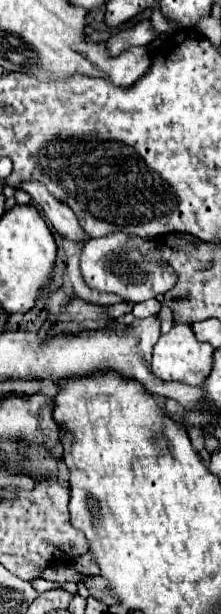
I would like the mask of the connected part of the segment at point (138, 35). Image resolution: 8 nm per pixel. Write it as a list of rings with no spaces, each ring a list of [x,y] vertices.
[[[142,20],[128,30],[120,30],[116,36],[112,36],[106,42],[106,46],[108,46],[110,54],[120,54],[120,52],[128,50],[130,46],[148,46],[150,42],[154,42],[158,38],[160,38],[160,34],[156,34],[152,30],[150,20]]]

